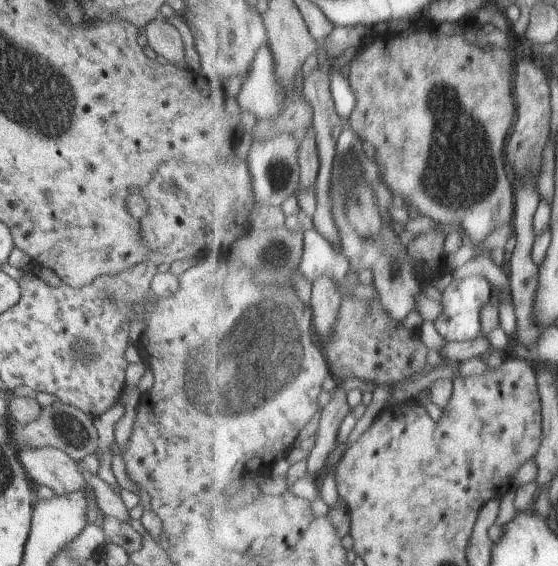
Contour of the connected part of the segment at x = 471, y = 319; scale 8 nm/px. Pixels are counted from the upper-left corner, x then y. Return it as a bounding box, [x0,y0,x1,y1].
[434,275,492,341]

